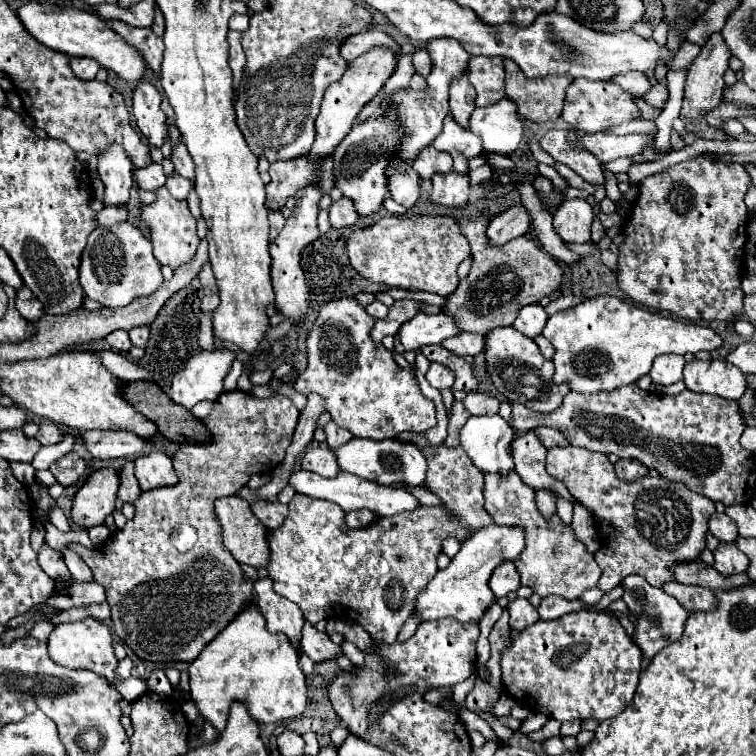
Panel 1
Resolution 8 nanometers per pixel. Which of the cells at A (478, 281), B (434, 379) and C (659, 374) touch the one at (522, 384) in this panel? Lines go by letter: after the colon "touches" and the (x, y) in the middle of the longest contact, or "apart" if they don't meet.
A: touches (498, 327)
B: apart
C: apart

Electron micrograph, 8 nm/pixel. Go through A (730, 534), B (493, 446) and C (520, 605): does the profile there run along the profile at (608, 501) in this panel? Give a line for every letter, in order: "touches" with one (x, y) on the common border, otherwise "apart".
A: touches (709, 519)
B: apart
C: apart

